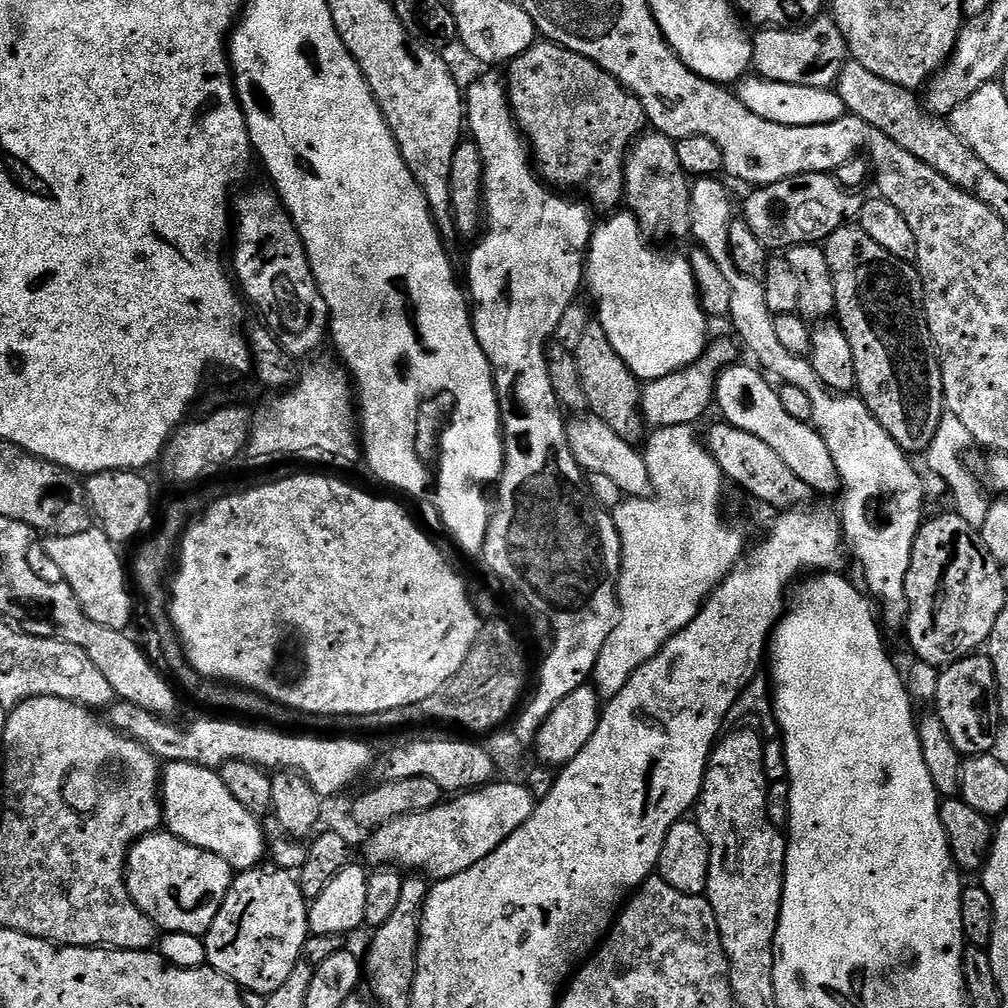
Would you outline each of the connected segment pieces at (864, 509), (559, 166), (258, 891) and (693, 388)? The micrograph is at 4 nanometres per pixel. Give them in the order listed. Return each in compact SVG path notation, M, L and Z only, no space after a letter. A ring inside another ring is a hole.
M700 178L692 184L692 201L690 202L690 218L692 219L692 231L690 233L691 239L696 239L695 242L698 245L698 248L704 251L718 264L718 268L722 270L723 277L726 278L726 281L730 284L730 308L727 314L727 317L732 323L732 331L736 336L740 335L739 343L745 344L747 350L756 358L757 362L755 363L767 374L770 375L773 379L777 379L783 384L788 384L792 386L797 386L800 390L806 393L808 398L808 405L811 407L811 418L808 421L809 424L813 427L816 433L824 440L826 447L830 451L832 461L836 465L836 471L838 471L838 476L840 480L840 499L842 498L842 506L840 505L841 513L841 537L845 549L850 550L851 554L854 556L855 560L862 566L862 574L866 582L865 589L867 593L877 602L878 610L880 613L881 621L883 625L896 630L898 628L903 629L907 623L908 612L909 612L909 602L906 598L905 582L906 574L909 573L910 568L910 558L913 556L913 544L916 541L917 534L920 532L920 527L923 524L923 484L920 472L916 472L915 468L912 466L911 460L907 453L904 453L896 442L886 433L886 430L883 429L882 424L874 418L872 411L866 406L863 399L856 394L839 394L829 391L824 387L823 382L818 378L818 374L814 373L814 368L811 364L811 361L807 357L794 355L792 351L786 350L782 342L778 339L778 334L774 331L774 326L776 325L776 317L772 315L770 306L766 306L766 290L764 289L763 283L761 281L755 280L754 278L746 278L746 274L738 274L738 266L734 266L734 260L730 258L730 222L734 219L734 212L732 212L732 204L728 201L728 192L719 184L719 179L716 178Z
M531 44L521 56L513 58L507 68L508 104L512 108L517 128L530 145L530 156L540 179L556 190L584 188L588 195L587 203L593 209L601 208L604 214L619 209L625 199L624 163L628 150L646 128L642 102L638 102L634 93L621 86L606 70L602 70L602 66L560 44Z
M264 867L245 868L233 879L210 930L202 939L207 967L226 974L245 993L266 998L290 978L310 933L309 901L304 899L299 879L284 868Z
M717 339L709 343L703 356L686 368L666 374L657 380L649 380L640 389L640 414L649 429L666 426L699 425L699 420L714 404L717 375L729 365L735 365L737 345L731 339Z

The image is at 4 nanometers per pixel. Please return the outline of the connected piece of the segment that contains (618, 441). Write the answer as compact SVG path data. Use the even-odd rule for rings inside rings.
M591 414L573 415L567 421L566 427L570 450L585 473L602 474L605 478L611 478L625 497L644 498L649 495L652 483L646 470L644 453L633 441L623 440L621 436L614 434L614 430L610 430L610 426L606 426L602 418Z

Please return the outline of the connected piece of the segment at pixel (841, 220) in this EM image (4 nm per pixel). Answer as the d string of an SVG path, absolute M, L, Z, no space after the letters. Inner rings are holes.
M827 172L800 173L773 184L761 184L753 187L749 192L752 193L744 204L742 219L748 223L750 230L754 230L758 242L762 242L769 250L787 250L797 248L799 244L814 244L823 241L830 234L834 234L834 230L838 230L853 218L859 217L860 208L865 202L863 195L860 196L855 191L843 188L835 175Z

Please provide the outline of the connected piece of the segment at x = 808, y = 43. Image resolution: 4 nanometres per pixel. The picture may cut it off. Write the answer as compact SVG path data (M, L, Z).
M821 14L816 19L801 23L799 26L768 26L757 32L760 33L752 36L752 68L755 75L761 76L764 80L790 82L798 86L832 88L835 85L836 77L844 68L848 47L831 15Z

